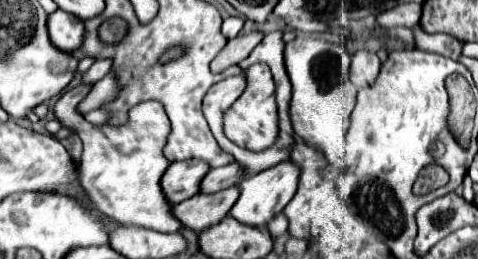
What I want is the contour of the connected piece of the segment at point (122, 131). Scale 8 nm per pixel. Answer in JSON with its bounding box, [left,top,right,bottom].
[54,84,184,232]

